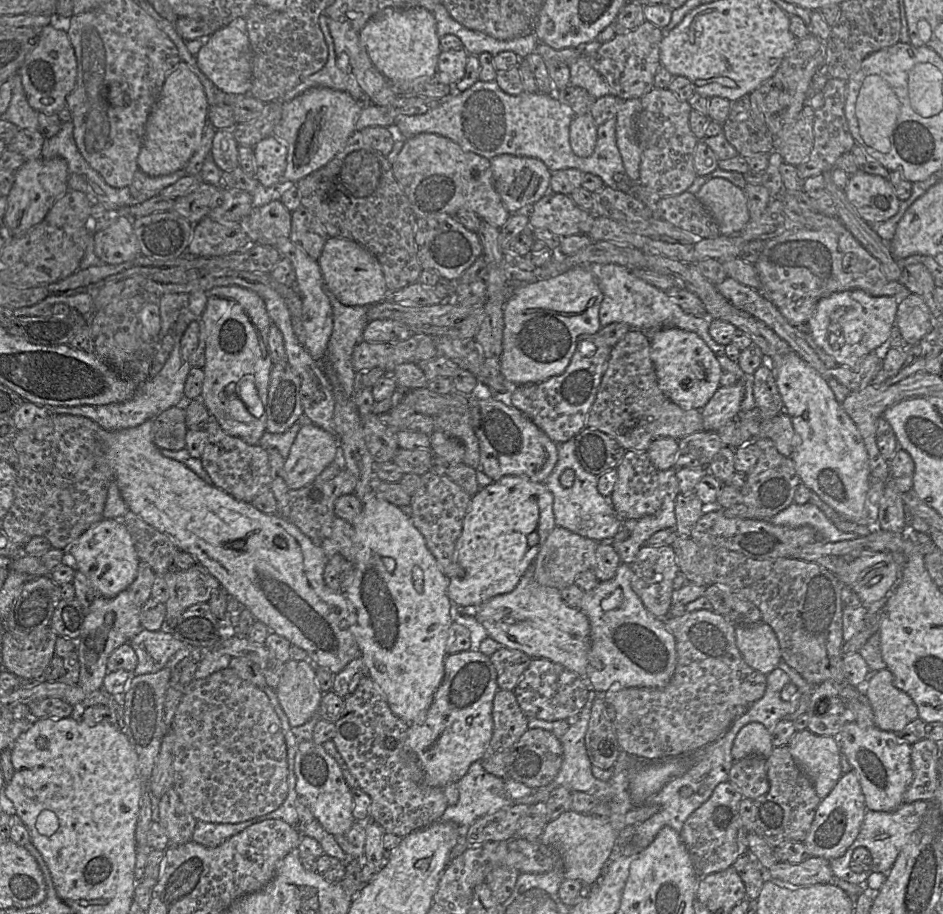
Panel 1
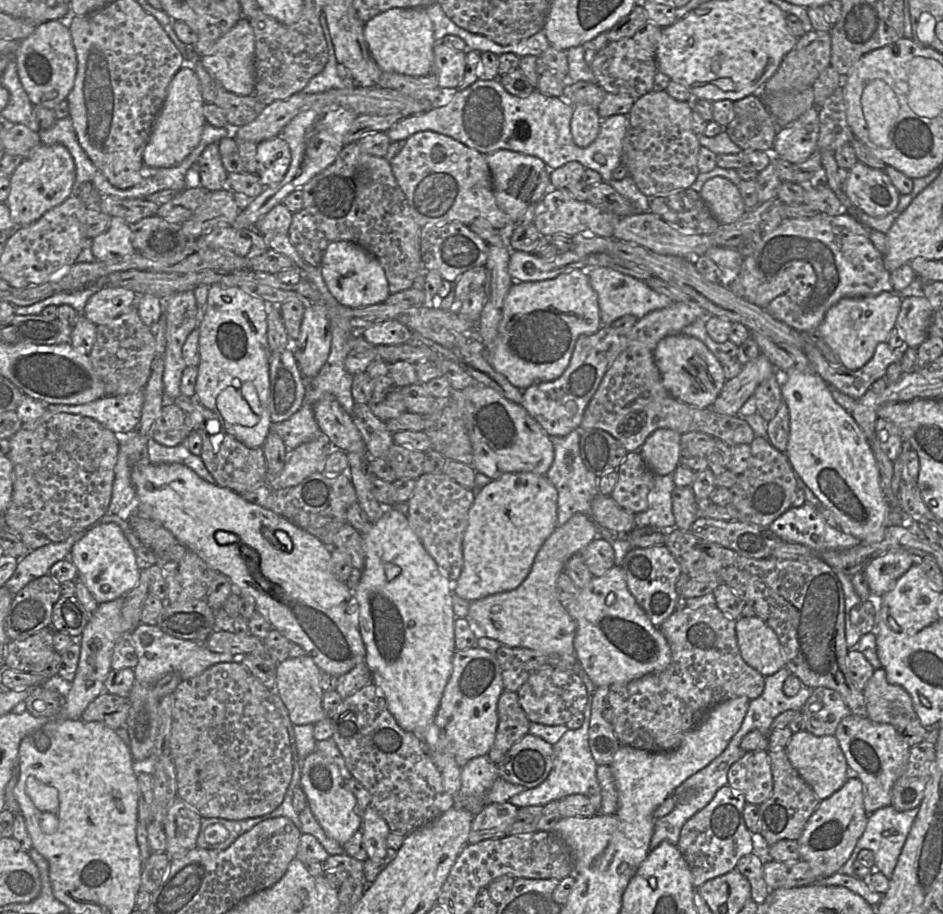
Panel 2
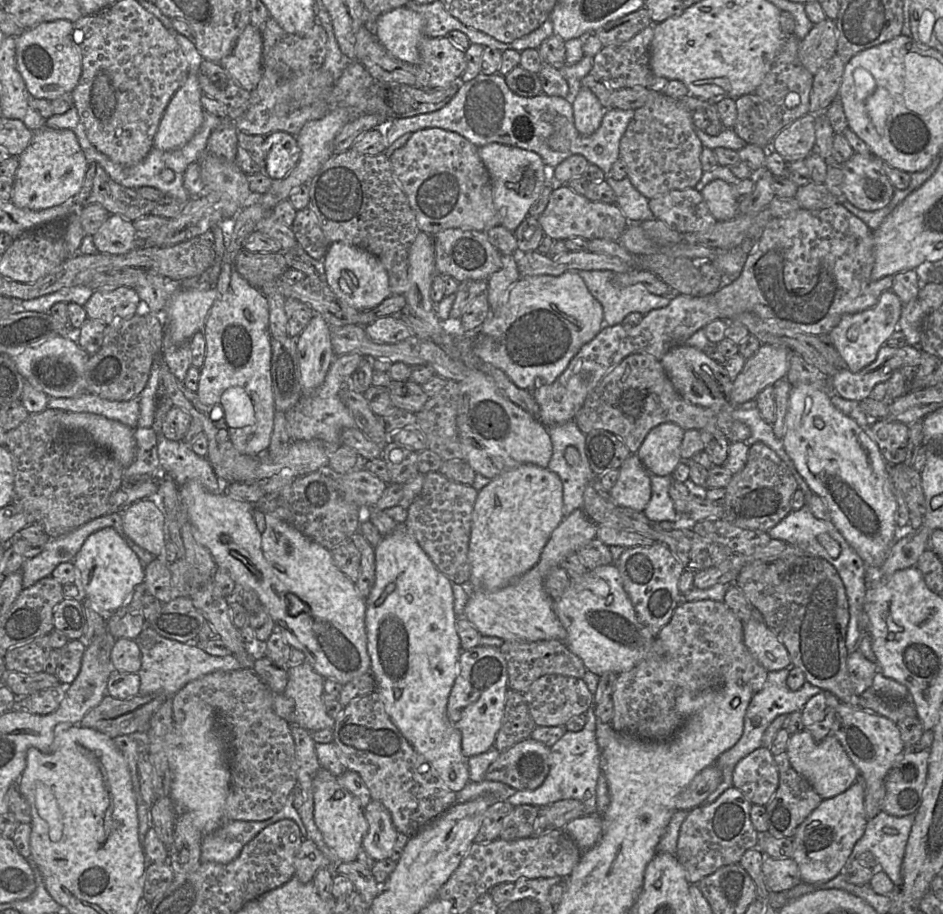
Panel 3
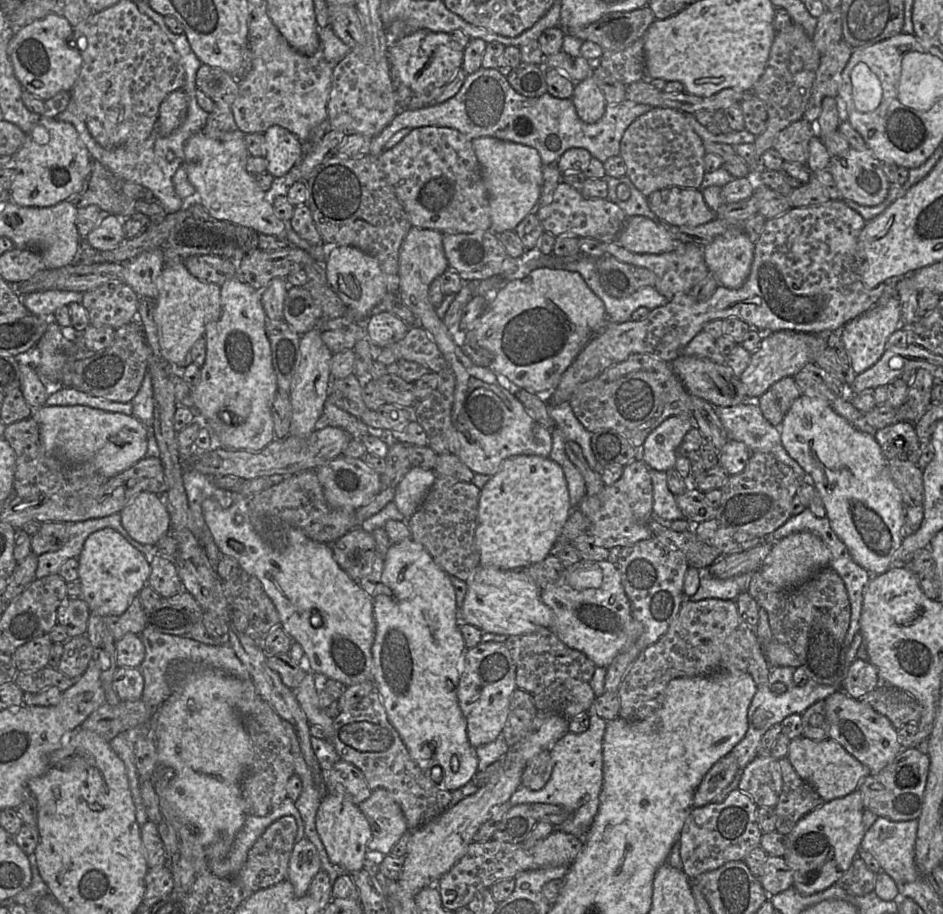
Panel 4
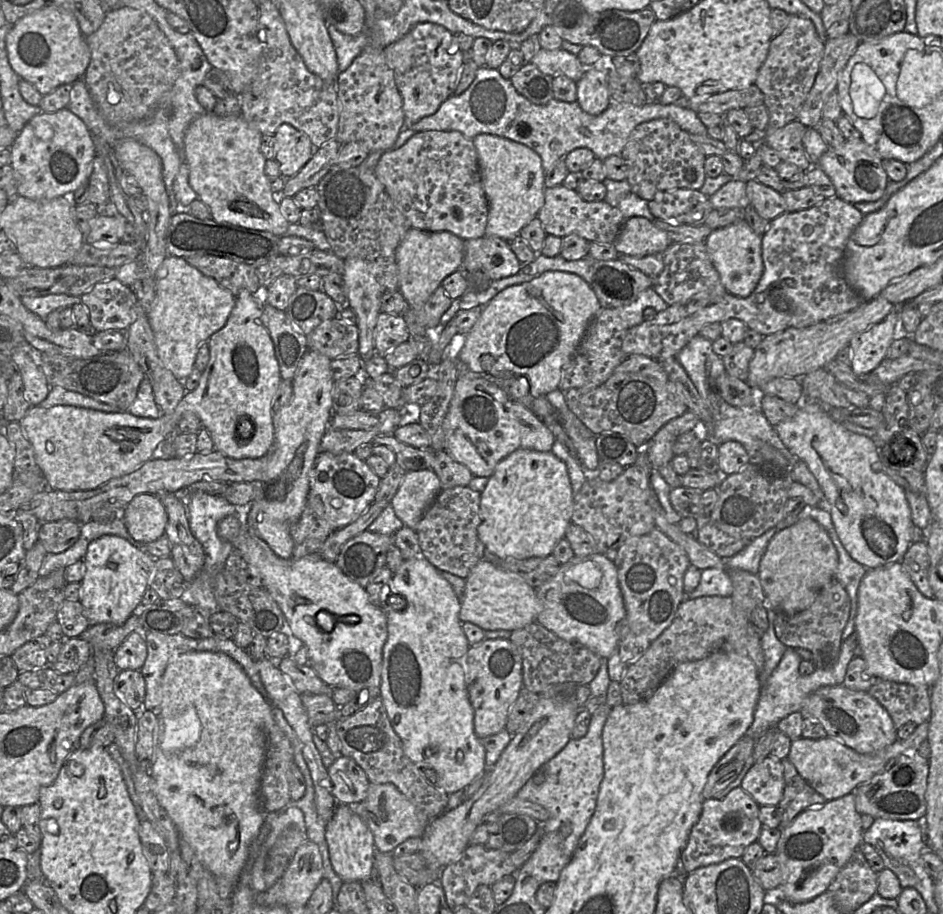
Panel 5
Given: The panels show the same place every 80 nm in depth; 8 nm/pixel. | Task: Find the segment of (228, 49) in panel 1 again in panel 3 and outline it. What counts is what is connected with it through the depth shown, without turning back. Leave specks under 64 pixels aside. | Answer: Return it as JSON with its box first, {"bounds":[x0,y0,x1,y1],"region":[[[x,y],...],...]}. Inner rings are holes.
{"bounds":[219,24,262,92],"region":[[[248,24],[237,39],[232,52],[219,64],[243,89],[248,92],[254,90],[262,75],[260,30]]]}

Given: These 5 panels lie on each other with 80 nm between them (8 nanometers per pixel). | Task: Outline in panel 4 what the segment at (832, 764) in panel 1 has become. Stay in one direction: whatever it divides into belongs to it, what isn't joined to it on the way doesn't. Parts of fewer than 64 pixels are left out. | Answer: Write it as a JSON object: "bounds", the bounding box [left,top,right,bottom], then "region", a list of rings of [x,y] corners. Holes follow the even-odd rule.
{"bounds":[787,735,870,801],"region":[[[803,735],[796,737],[790,741],[787,758],[797,774],[810,784],[824,801],[842,798],[852,793],[870,775],[867,766],[831,738],[815,741]]]}

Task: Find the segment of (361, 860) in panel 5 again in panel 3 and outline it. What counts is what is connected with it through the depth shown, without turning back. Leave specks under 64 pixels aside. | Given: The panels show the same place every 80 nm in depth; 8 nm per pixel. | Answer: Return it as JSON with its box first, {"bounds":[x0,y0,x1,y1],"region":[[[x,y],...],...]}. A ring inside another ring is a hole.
{"bounds":[313,768,369,862],"region":[[[320,768],[313,779],[313,793],[314,821],[325,843],[341,862],[355,861],[369,827],[359,799],[342,787],[336,777],[324,768]]]}

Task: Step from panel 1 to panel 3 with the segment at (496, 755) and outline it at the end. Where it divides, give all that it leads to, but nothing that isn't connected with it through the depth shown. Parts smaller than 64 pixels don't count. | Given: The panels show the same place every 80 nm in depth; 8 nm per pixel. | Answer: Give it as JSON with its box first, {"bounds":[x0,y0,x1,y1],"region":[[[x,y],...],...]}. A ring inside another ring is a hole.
{"bounds":[494,689,535,752],"region":[[[508,689],[502,723],[496,735],[494,747],[502,752],[530,738],[535,726],[523,693]]]}

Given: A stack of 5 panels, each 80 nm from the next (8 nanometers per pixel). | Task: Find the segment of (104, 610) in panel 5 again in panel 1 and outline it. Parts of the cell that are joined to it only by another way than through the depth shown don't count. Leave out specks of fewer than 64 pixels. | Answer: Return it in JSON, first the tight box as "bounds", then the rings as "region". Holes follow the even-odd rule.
{"bounds":[65,518,138,598],"region":[[[103,518],[85,530],[65,549],[67,561],[89,580],[96,595],[112,598],[134,581],[138,563],[133,539],[121,520]]]}

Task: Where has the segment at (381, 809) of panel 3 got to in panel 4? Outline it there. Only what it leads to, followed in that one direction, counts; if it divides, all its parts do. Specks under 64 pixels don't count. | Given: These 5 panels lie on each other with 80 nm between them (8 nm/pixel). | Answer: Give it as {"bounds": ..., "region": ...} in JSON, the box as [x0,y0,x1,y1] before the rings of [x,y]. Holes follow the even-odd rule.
{"bounds":[358,788,408,857],"region":[[[384,788],[373,790],[370,797],[358,804],[359,809],[368,820],[371,828],[371,839],[368,843],[368,851],[373,857],[390,855],[394,845],[401,836],[408,831],[407,823],[401,807],[393,796]]]}

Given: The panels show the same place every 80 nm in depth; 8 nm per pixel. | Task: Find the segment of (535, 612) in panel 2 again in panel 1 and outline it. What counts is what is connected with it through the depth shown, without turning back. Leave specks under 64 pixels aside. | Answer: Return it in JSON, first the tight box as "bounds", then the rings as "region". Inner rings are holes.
{"bounds":[475,564,591,680],"region":[[[532,564],[511,592],[495,596],[477,607],[475,618],[487,630],[489,637],[504,647],[520,650],[532,659],[547,659],[560,664],[587,680],[591,633],[589,620],[580,609],[570,607],[564,602],[560,590],[540,585],[534,578]]]}

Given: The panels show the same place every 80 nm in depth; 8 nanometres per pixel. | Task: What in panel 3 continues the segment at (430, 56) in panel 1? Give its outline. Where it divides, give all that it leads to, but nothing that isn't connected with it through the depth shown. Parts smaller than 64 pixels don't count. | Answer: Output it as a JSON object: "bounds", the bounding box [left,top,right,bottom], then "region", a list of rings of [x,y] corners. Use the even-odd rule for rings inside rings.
{"bounds":[374,6,424,65],"region":[[[401,6],[375,18],[374,35],[395,58],[418,65],[418,47],[424,37],[424,23],[424,18],[419,13]]]}

